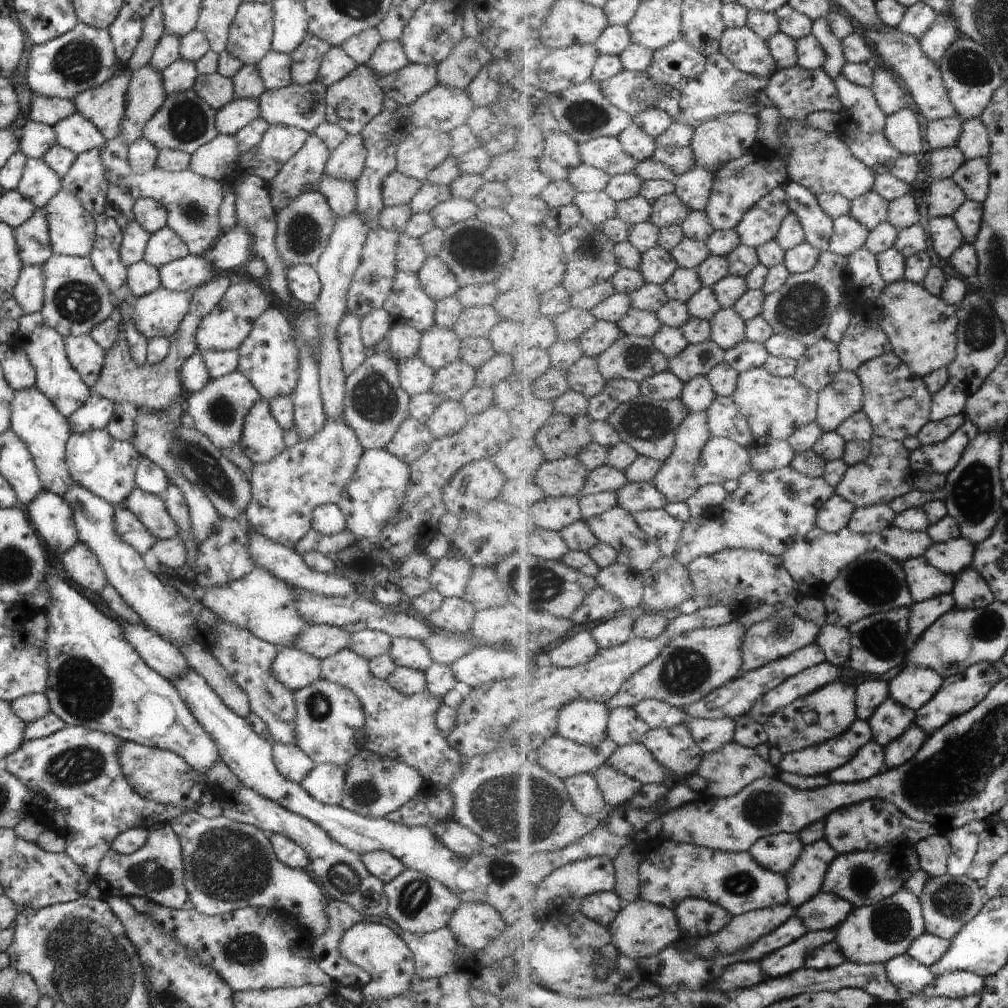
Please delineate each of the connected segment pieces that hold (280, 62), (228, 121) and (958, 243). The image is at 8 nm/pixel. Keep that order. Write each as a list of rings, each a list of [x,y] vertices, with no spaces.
[[[271,51],[258,62],[257,68],[265,90],[276,90],[292,84],[290,54]]]
[[[238,98],[217,112],[216,126],[219,134],[236,135],[244,126],[260,116],[258,98]]]
[[[934,217],[929,231],[933,251],[948,261],[966,243],[955,217]]]

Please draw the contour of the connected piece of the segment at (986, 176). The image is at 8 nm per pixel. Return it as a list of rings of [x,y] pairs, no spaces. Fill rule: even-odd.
[[[989,157],[968,159],[954,177],[970,200],[986,203],[991,192],[993,173]]]

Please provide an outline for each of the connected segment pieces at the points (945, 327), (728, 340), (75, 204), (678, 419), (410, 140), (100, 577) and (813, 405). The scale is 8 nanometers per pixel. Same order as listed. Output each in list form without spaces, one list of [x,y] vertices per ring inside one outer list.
[[[909,279],[887,284],[882,294],[874,296],[886,318],[883,328],[892,341],[894,352],[910,366],[916,376],[926,378],[949,367],[959,356],[958,305],[935,296],[923,283]]]
[[[734,307],[723,308],[711,324],[713,340],[726,351],[747,340],[747,322]]]
[[[61,189],[41,210],[50,228],[53,255],[89,257],[94,246],[96,224],[72,192]]]
[[[641,395],[619,407],[619,411],[611,417],[611,424],[618,430],[621,441],[628,442],[640,455],[661,461],[663,464],[674,455],[677,447],[678,428],[690,415],[683,399],[652,400]]]
[[[418,128],[396,144],[395,171],[424,183],[434,168],[451,157],[452,146],[448,134],[434,134],[428,128]]]
[[[82,542],[74,544],[68,552],[62,556],[62,564],[66,569],[67,575],[82,588],[98,593],[107,586],[107,578],[90,548]]]
[[[765,367],[742,373],[733,398],[742,414],[748,417],[751,428],[759,439],[768,436],[790,439],[796,432],[818,419],[818,392],[806,388],[795,377],[776,376]]]

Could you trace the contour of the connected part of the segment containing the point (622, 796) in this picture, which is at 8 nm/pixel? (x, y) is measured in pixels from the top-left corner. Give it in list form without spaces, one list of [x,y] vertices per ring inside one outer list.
[[[609,763],[600,766],[594,775],[601,786],[601,792],[605,794],[605,800],[613,806],[629,804],[645,786],[641,781],[626,774],[624,770],[618,770]]]

